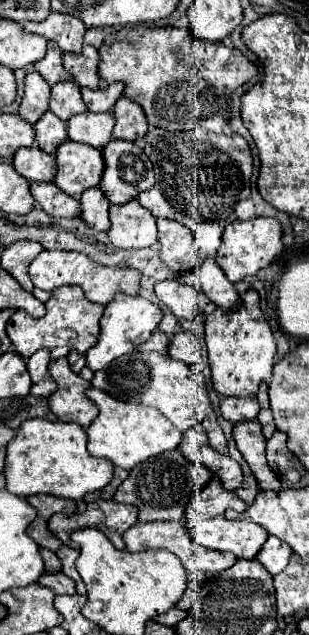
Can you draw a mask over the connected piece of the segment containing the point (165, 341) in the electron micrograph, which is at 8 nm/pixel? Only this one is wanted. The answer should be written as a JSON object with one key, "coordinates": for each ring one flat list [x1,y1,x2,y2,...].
{"coordinates":[[155,331,145,343,141,343,137,347,137,351,157,351,157,353,167,353,167,345,169,345,169,337,161,331]]}

